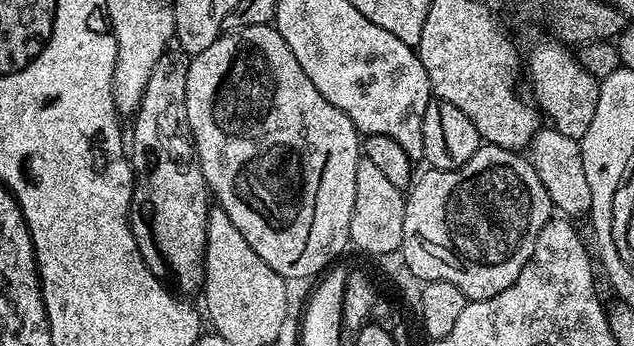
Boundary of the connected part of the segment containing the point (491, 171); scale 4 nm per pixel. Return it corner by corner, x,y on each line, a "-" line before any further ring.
483,144
480,145
477,152
473,152
473,156
469,156
469,160
465,160
465,164
461,164
461,168
452,170
427,168
424,171
420,178
418,175
414,179
405,198
405,232
401,249
405,256
405,264
409,264
409,268
413,268
413,276
417,276
425,284
429,282
457,284
457,288
461,288
461,292
472,302
489,300
493,296
497,296
497,292
505,292
505,288
509,288
509,284
513,284
513,280
517,280
517,276
521,276
521,268
525,268
525,264
533,256
533,248
537,244
537,236
541,236
541,228
545,228
547,221
553,217
549,192
545,192
545,184
541,184
530,161
522,153
506,150
500,146

